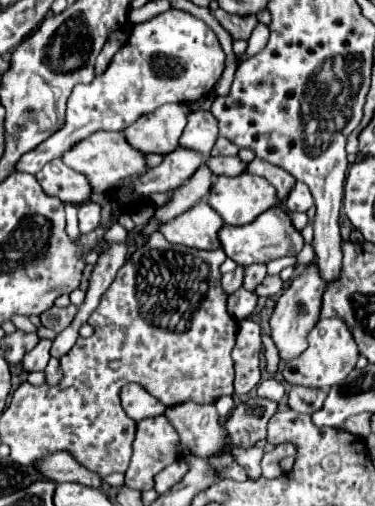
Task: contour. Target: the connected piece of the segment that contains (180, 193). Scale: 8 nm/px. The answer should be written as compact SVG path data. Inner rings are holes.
M201 165L185 185L181 185L177 191L173 191L173 195L169 197L169 201L165 205L157 207L153 219L159 219L159 221L175 219L177 215L181 215L183 211L193 207L197 201L201 201L207 195L207 191L211 189L211 185L213 185L213 173L207 165Z

